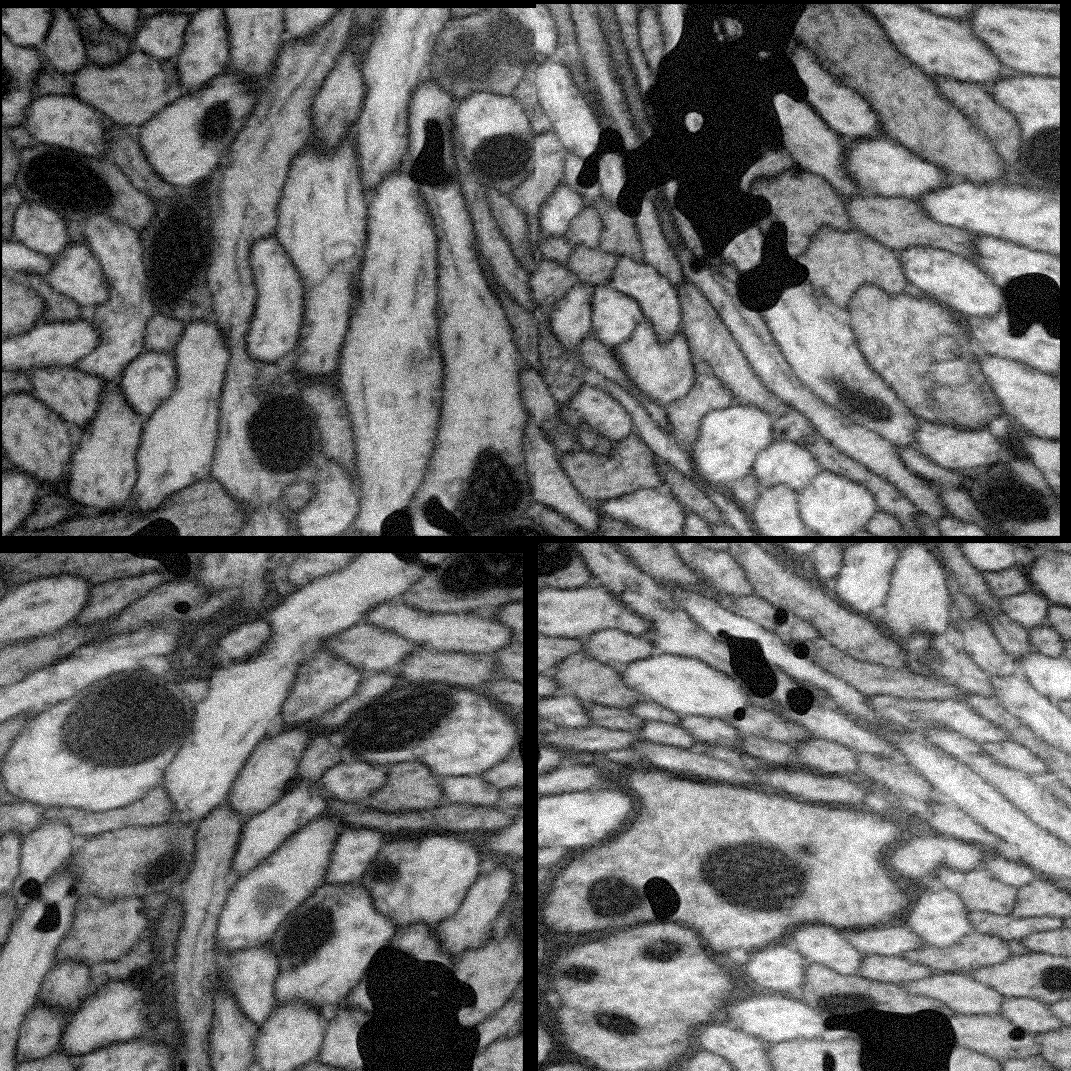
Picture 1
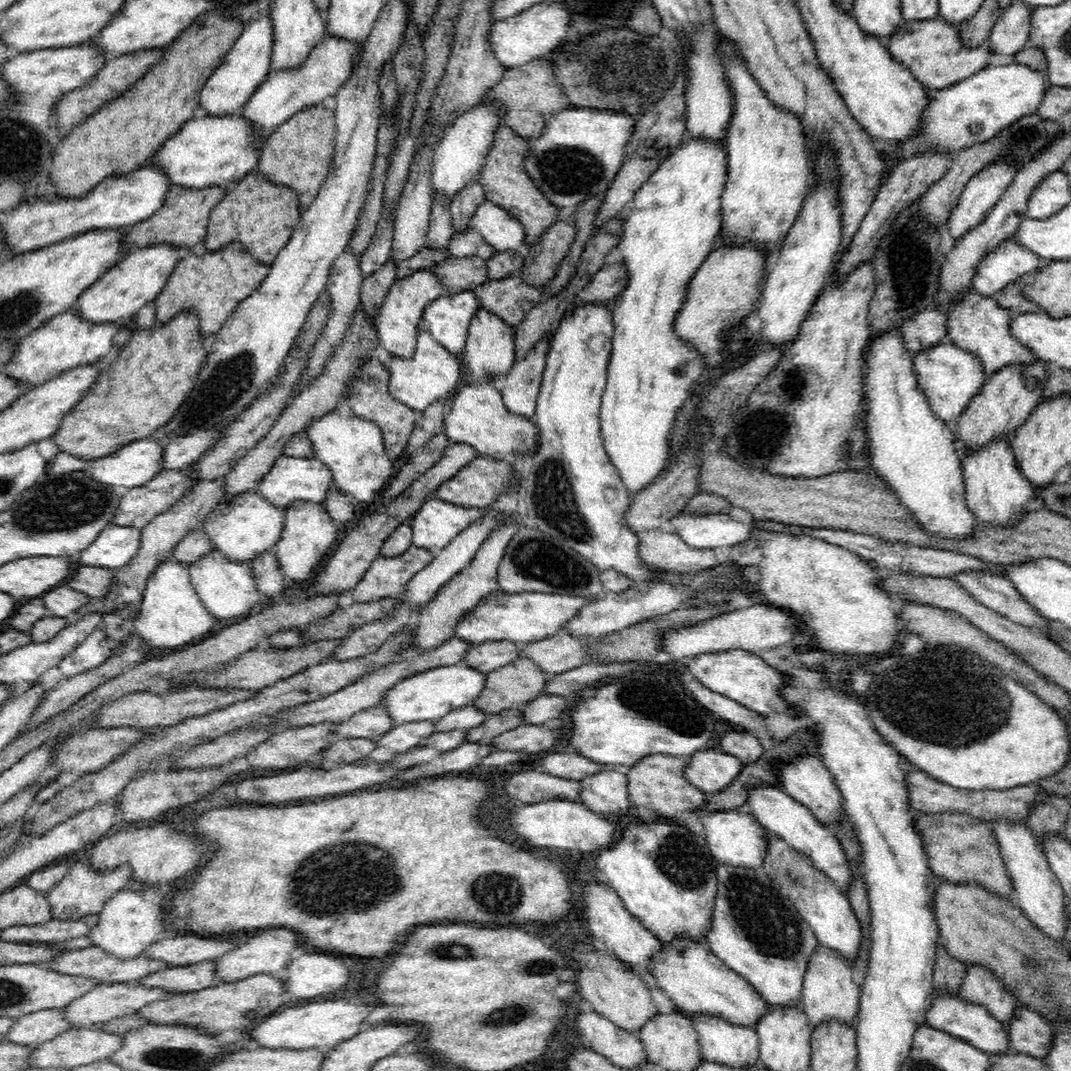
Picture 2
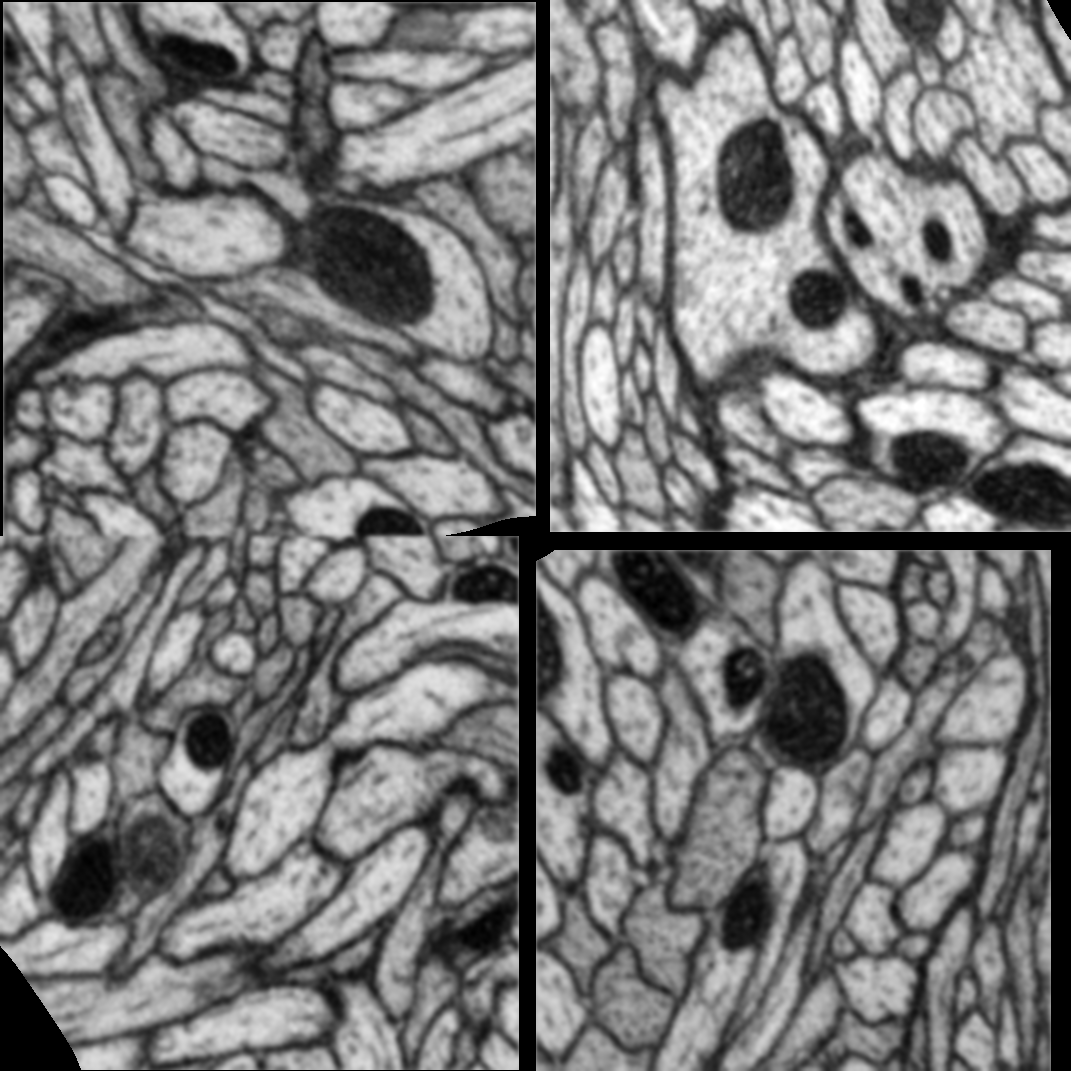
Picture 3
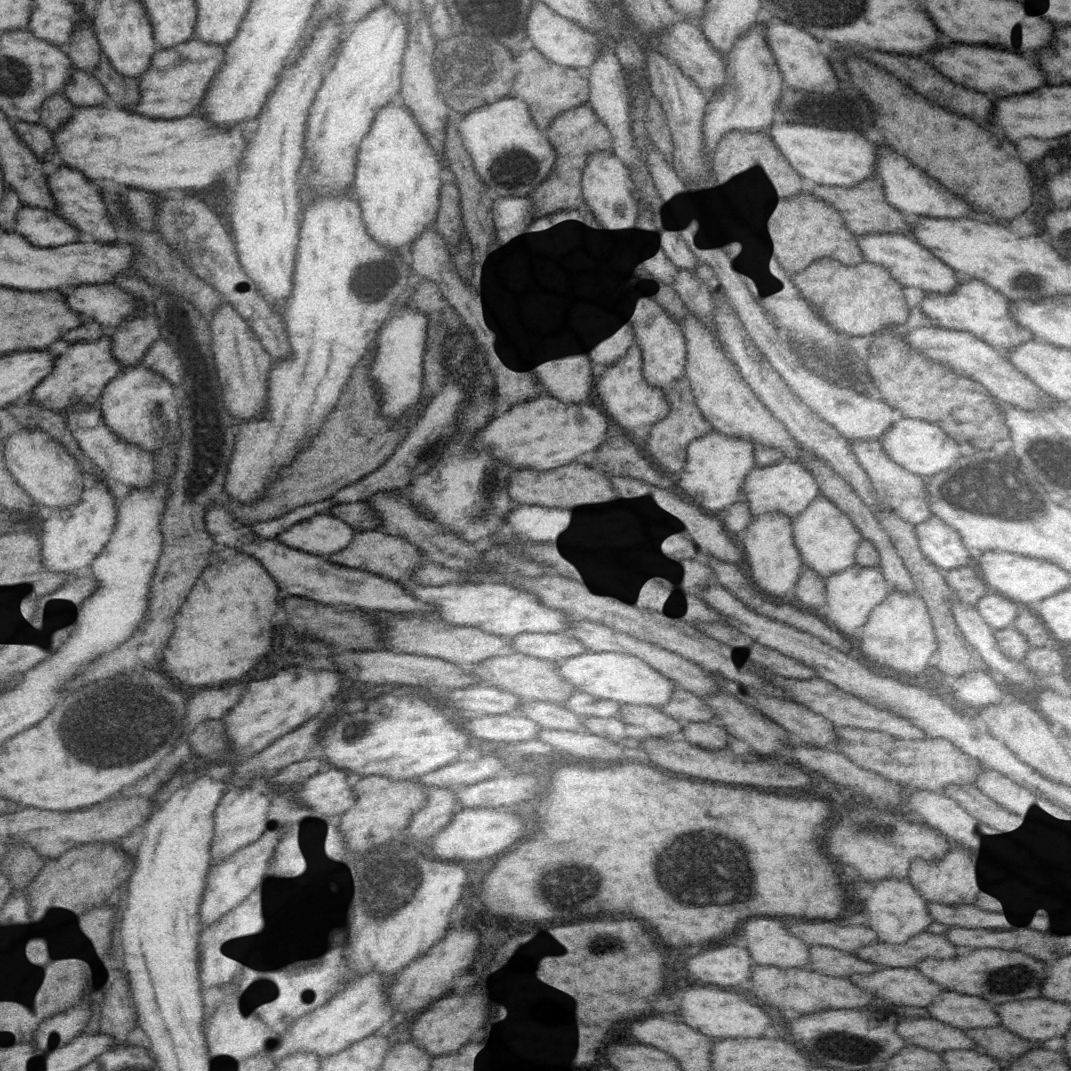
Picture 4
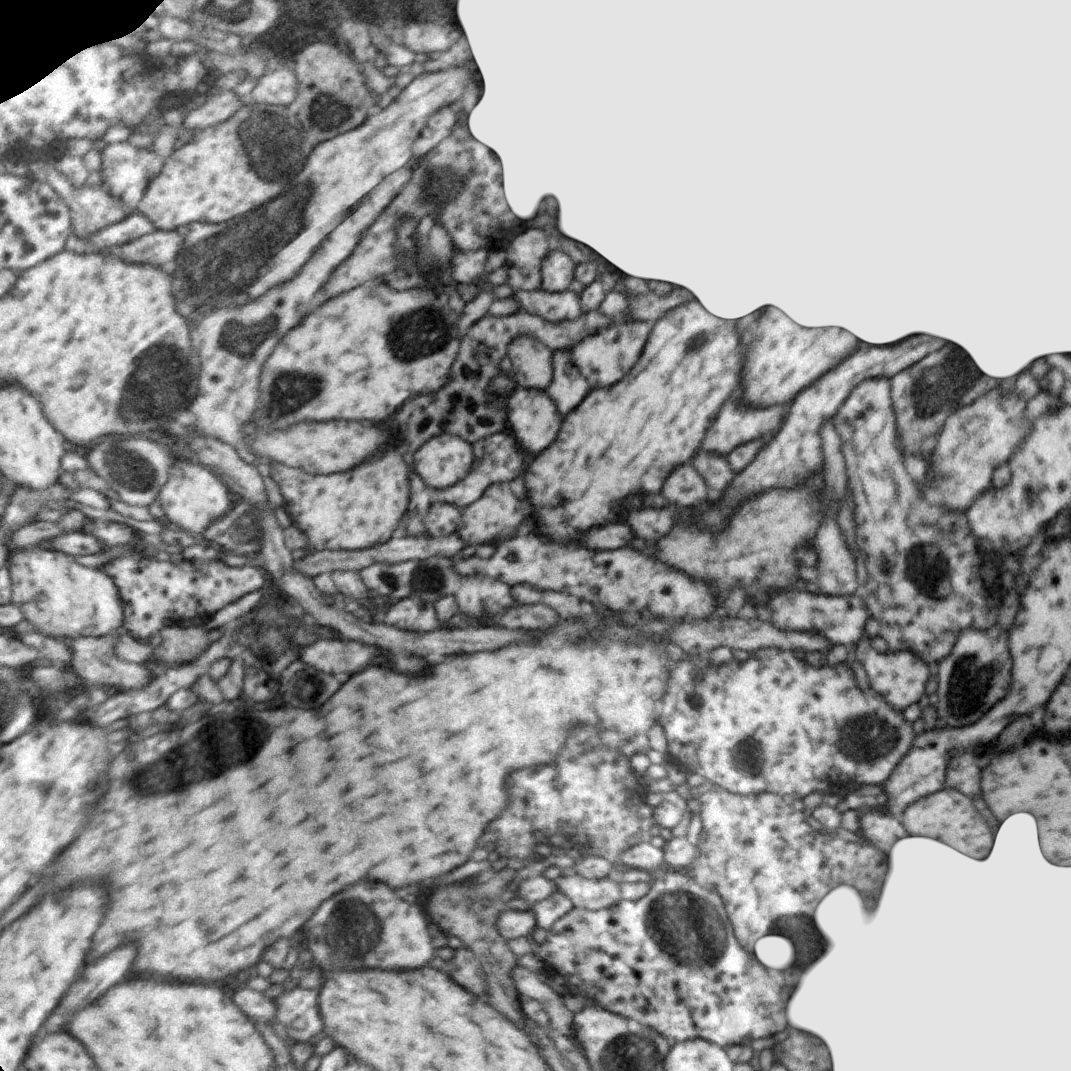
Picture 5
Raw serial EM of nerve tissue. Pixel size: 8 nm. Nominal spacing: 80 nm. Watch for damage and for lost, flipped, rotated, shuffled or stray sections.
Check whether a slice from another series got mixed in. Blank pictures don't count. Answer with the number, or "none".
5

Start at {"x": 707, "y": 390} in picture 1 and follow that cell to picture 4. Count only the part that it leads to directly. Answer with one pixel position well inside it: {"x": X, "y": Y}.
{"x": 667, "y": 442}

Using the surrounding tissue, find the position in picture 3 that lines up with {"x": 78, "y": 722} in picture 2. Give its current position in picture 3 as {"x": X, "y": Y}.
{"x": 1034, "y": 558}

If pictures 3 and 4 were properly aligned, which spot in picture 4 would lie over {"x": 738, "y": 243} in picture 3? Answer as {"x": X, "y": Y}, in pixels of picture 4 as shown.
{"x": 668, "y": 836}

